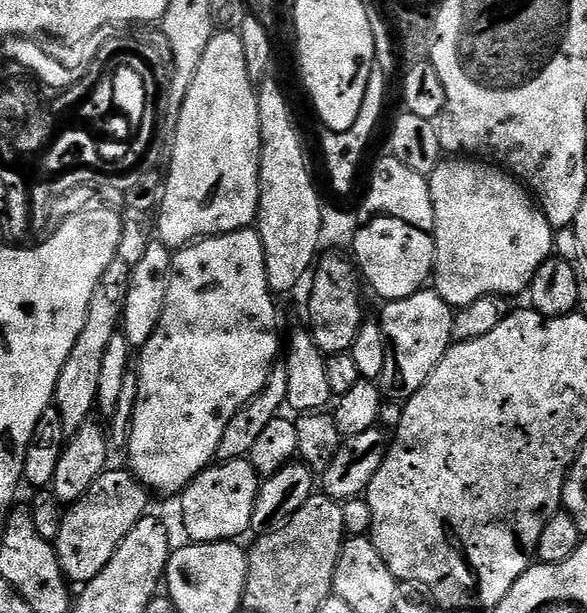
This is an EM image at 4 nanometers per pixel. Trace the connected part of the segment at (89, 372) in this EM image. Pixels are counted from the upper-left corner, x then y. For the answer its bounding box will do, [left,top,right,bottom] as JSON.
[53,258,132,437]

